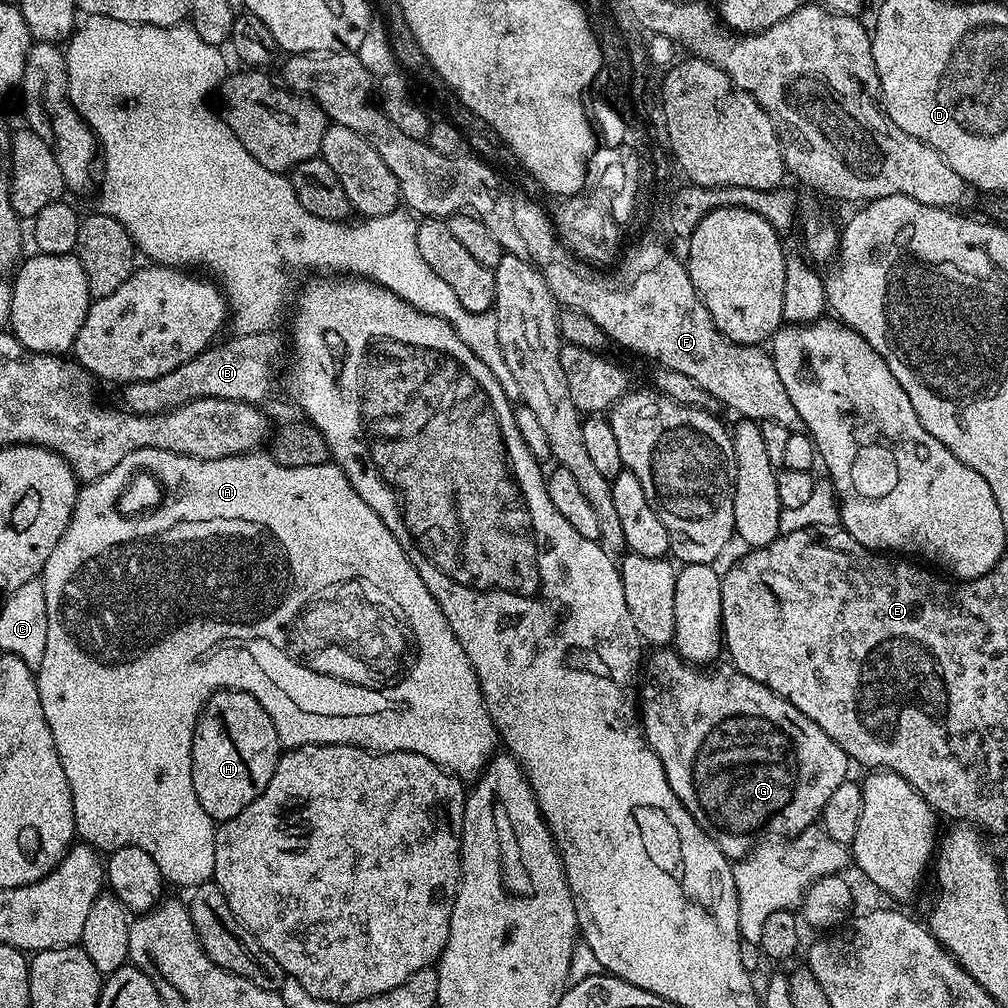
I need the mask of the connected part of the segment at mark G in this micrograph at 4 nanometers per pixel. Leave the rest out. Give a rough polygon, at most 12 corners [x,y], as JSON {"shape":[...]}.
{"shape":[[668,646],[638,719],[729,858],[819,821],[850,761],[767,684]]}

